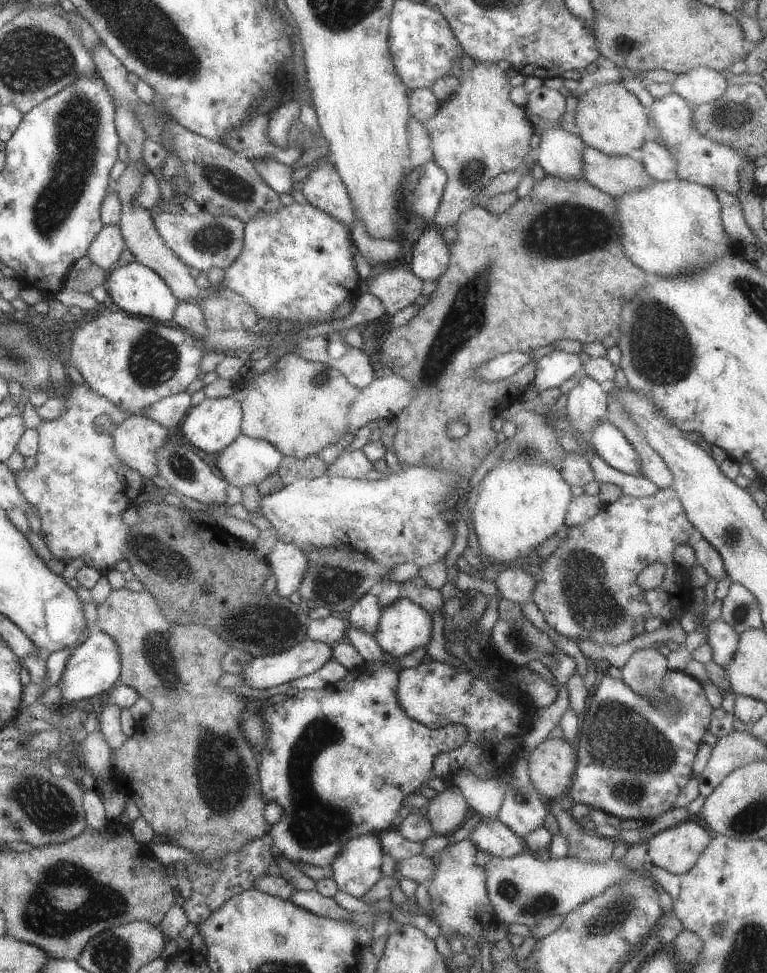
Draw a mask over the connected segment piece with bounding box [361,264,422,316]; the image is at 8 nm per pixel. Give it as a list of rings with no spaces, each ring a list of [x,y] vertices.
[[[405,265],[394,267],[381,266],[379,274],[361,281],[362,289],[379,298],[388,316],[422,296],[422,280]]]

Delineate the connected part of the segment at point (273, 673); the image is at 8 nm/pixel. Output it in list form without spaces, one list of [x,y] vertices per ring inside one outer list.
[[[307,638],[299,641],[288,649],[281,649],[278,653],[254,657],[249,661],[245,670],[239,675],[253,689],[278,689],[290,680],[304,677],[323,666],[330,659],[333,646]]]

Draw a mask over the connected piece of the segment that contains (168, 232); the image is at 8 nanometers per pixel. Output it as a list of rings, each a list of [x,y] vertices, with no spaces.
[[[201,207],[199,212],[193,215],[181,210],[176,213],[155,213],[150,217],[158,237],[165,243],[165,246],[168,246],[169,250],[185,263],[185,266],[195,268],[201,273],[214,266],[222,270],[225,269],[237,258],[242,249],[244,224],[239,219],[230,217],[226,213],[210,213]]]

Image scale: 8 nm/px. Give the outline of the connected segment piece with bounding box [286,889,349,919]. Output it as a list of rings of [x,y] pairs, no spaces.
[[[314,889],[308,891],[295,890],[286,898],[295,906],[307,912],[330,919],[346,919],[349,912],[339,908],[332,898],[322,897]]]

